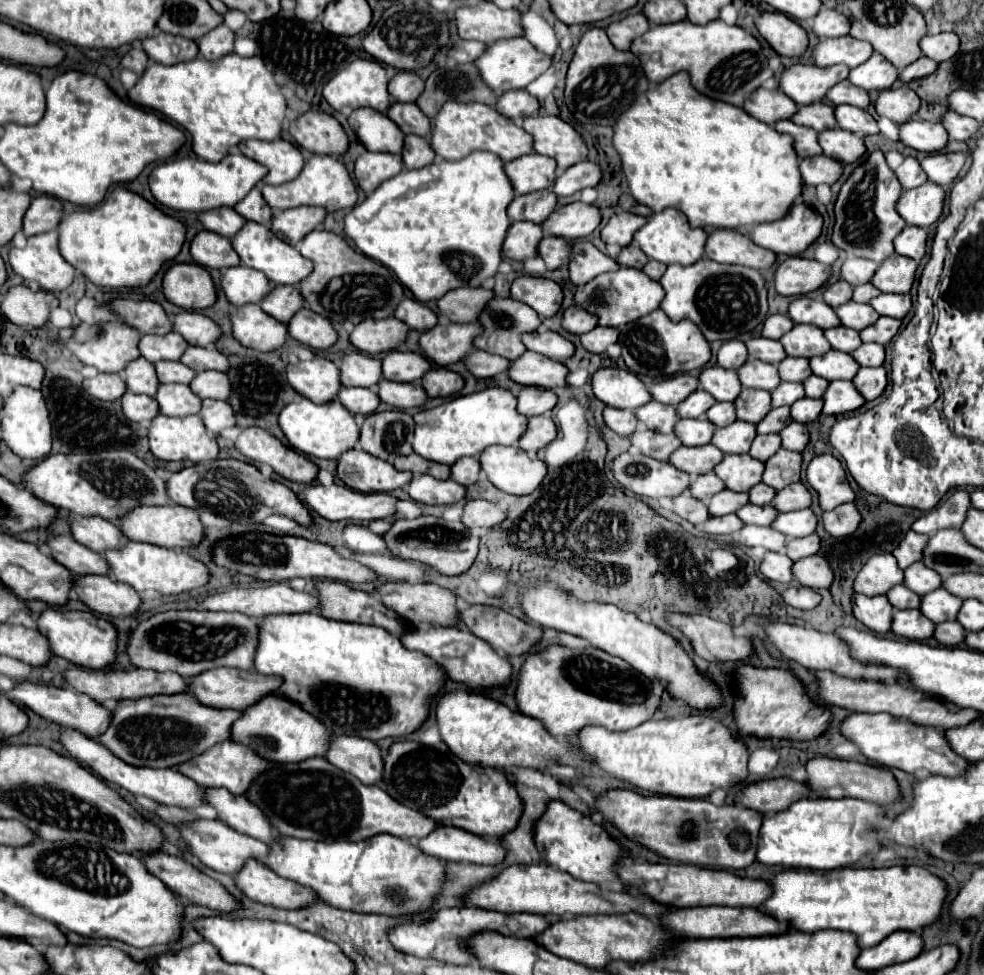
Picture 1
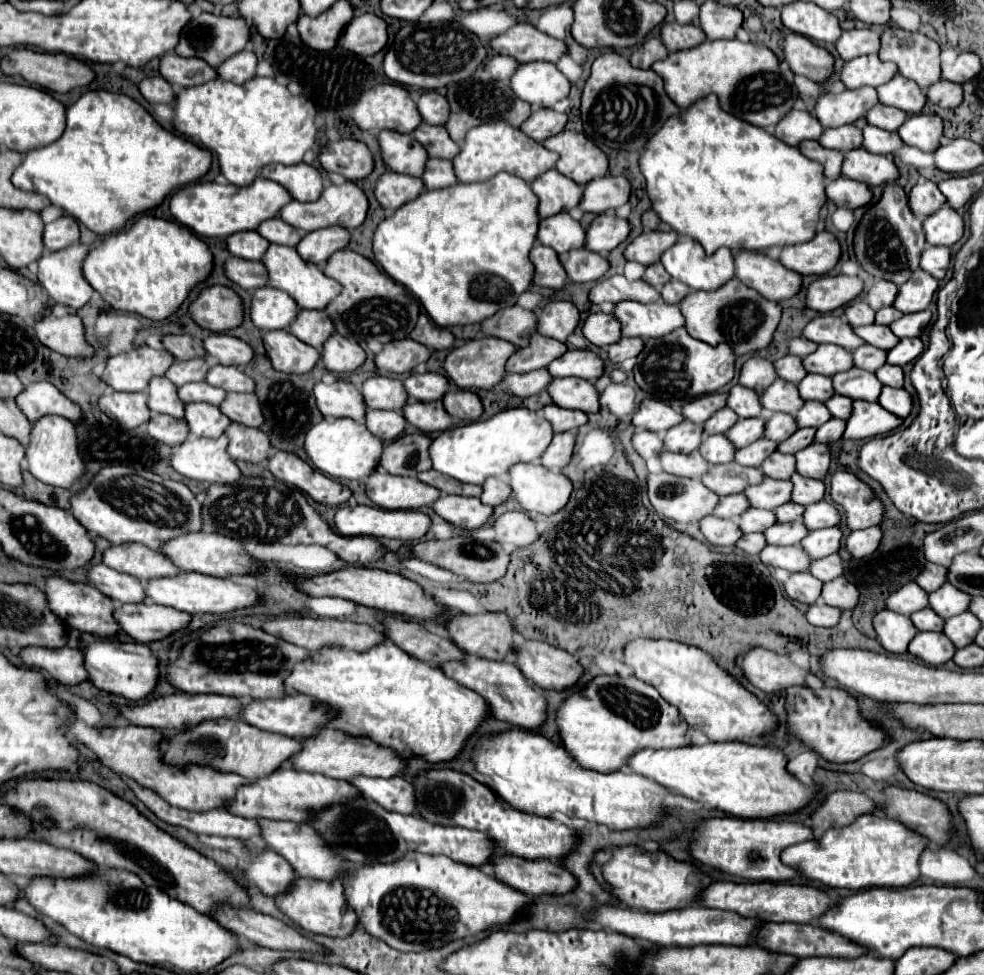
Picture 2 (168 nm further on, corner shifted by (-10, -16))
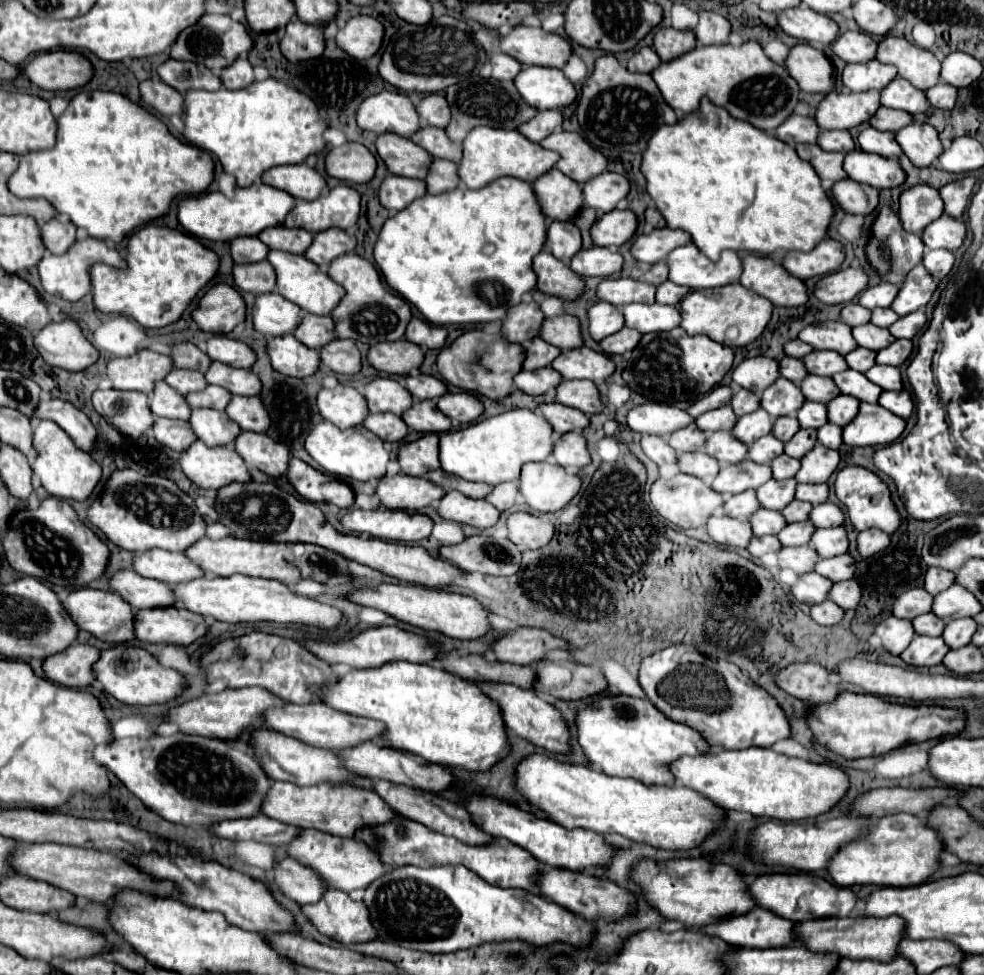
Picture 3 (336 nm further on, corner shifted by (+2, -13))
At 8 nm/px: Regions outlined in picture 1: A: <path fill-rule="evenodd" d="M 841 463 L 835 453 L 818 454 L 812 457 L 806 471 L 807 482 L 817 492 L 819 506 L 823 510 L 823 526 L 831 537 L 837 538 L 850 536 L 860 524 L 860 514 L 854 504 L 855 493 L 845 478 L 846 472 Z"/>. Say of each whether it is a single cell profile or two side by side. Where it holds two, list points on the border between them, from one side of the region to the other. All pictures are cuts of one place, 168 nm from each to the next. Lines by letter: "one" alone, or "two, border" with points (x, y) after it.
A: two, border (853, 502), (846, 501), (823, 511)

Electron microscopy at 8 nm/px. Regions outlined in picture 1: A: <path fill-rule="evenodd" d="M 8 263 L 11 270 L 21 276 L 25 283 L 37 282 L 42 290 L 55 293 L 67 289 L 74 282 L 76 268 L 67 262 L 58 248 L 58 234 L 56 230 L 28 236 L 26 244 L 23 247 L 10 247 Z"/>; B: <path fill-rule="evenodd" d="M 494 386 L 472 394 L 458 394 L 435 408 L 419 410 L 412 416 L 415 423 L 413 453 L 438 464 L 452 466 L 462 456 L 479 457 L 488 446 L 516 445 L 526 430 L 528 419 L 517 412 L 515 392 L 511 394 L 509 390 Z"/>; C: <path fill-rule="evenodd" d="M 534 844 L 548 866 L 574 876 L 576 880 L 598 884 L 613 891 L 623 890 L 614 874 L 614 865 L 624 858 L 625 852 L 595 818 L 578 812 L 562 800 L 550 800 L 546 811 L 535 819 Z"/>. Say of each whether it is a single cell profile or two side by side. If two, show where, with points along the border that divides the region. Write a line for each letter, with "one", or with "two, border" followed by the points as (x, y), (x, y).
A: one
B: one
C: one

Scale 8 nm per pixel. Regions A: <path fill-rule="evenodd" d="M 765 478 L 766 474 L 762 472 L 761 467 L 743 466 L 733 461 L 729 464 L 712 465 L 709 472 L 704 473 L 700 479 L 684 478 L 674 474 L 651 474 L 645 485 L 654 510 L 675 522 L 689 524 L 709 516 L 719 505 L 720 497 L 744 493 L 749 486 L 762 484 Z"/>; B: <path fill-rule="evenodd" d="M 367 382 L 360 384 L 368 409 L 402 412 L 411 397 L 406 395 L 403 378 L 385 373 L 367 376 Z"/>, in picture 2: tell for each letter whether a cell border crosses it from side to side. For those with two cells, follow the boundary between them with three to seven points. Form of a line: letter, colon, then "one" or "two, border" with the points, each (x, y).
A: two, border (701, 479), (703, 483), (720, 496)
B: one

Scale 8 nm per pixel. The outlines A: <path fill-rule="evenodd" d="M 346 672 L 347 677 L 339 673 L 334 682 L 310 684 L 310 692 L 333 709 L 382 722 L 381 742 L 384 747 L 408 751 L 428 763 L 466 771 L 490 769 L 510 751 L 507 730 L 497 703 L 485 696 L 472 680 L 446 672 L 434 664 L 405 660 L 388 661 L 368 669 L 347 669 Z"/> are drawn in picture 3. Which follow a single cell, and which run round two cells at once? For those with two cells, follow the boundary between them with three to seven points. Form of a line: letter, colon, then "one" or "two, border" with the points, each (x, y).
A: one

